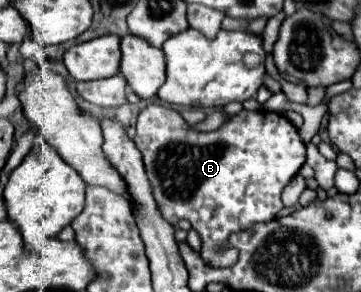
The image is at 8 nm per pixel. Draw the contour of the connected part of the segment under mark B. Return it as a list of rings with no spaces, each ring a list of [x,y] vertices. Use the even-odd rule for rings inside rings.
[[[149,104],[139,112],[133,140],[143,154],[161,216],[169,224],[187,218],[201,234],[203,260],[217,268],[237,262],[237,248],[227,242],[233,232],[255,222],[269,222],[279,214],[281,192],[305,162],[305,144],[297,128],[285,114],[269,110],[241,110],[219,130],[199,132],[173,108]],[[261,178],[267,190],[261,190]],[[205,212],[211,212],[209,220]]]

